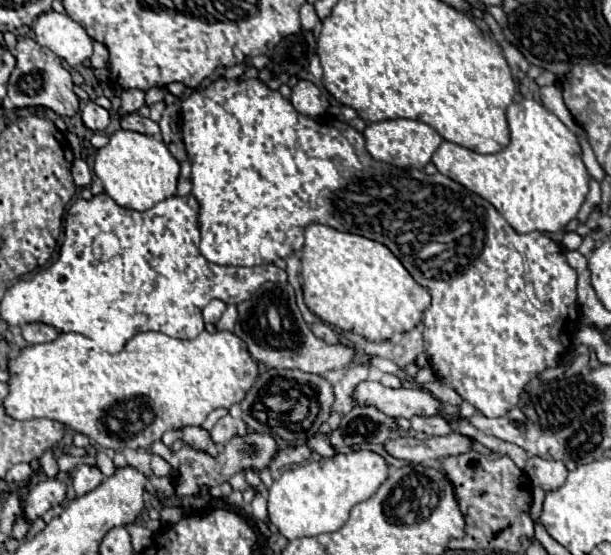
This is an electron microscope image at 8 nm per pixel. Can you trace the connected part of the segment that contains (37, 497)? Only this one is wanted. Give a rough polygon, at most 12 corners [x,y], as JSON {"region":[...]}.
{"region":[[37,482],[25,498],[25,516],[35,520],[63,502],[67,484]]}

